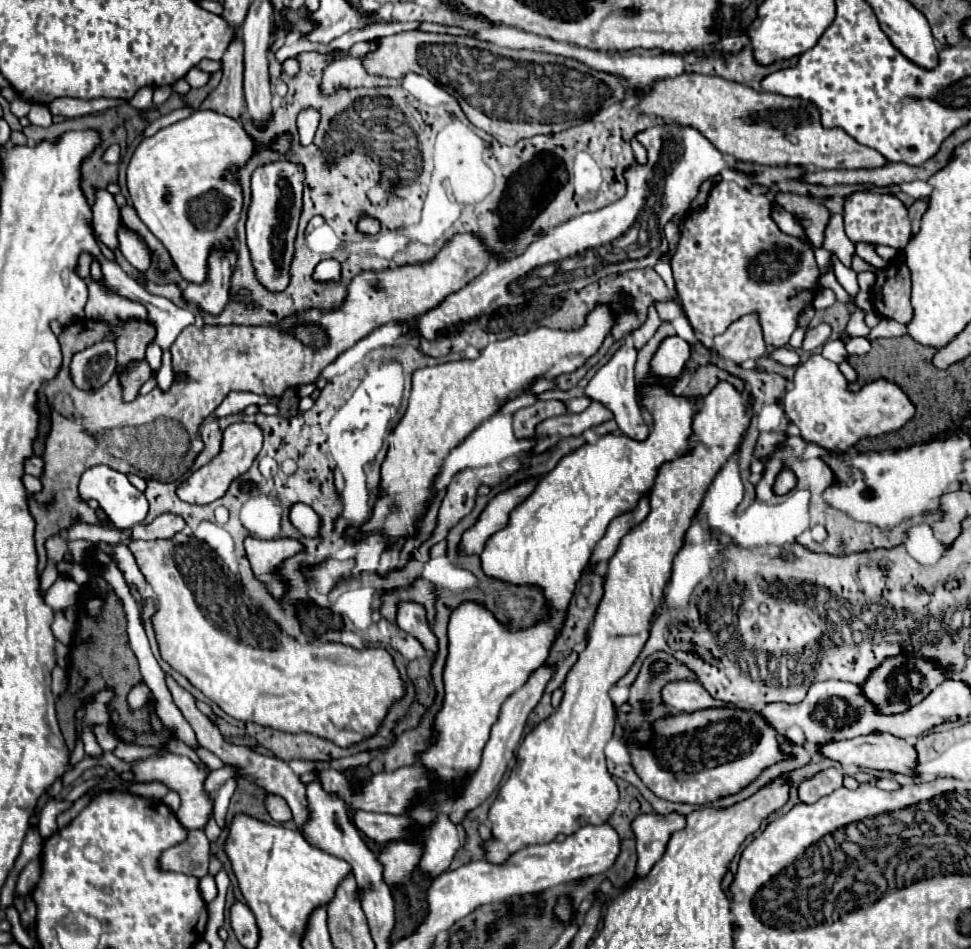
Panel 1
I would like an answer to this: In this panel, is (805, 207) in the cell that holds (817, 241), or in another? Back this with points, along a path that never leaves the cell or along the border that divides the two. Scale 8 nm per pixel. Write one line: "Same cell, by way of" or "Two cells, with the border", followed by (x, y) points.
Same cell, by way of (819, 227)

